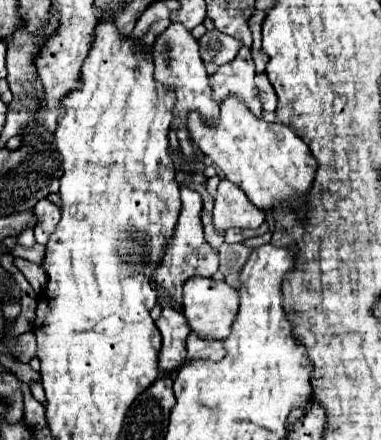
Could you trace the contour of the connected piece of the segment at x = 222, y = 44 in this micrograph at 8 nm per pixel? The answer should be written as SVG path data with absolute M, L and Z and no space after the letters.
M211 30L205 32L205 36L199 40L199 46L201 46L201 58L207 66L207 72L215 74L219 66L231 62L237 56L241 42L219 30Z

